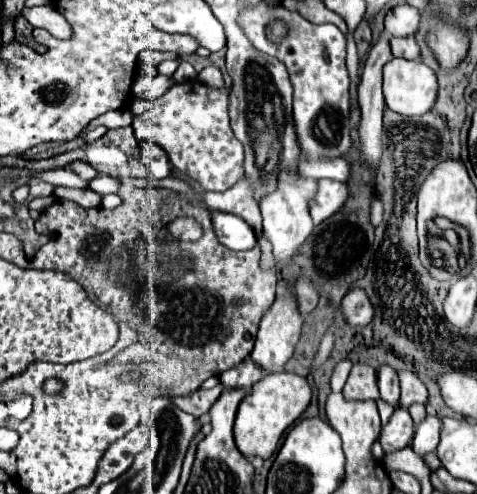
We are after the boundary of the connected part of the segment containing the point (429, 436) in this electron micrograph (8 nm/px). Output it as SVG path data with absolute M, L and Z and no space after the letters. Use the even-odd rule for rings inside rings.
M427 416L419 428L415 430L411 448L413 452L417 452L419 456L425 456L427 452L433 452L439 444L439 434L441 434L441 418L437 416Z

